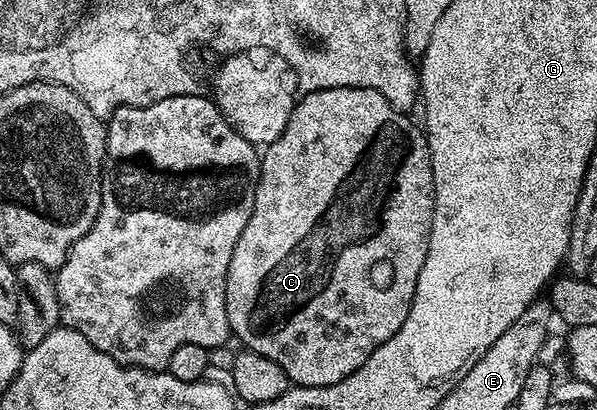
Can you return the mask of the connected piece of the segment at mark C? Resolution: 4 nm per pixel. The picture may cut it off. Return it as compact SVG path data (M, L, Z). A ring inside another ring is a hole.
M337 87L307 91L295 102L288 117L288 125L284 125L284 133L280 133L280 137L276 137L276 141L261 152L252 217L248 217L244 233L240 233L240 241L236 241L236 249L232 249L232 261L228 265L226 308L230 330L236 339L238 335L241 346L276 361L276 365L284 369L291 384L300 387L331 387L344 381L344 377L356 373L356 369L360 369L360 365L364 365L371 353L384 345L384 341L388 341L388 337L395 335L400 325L404 325L404 317L408 317L408 309L416 293L416 281L420 277L420 269L424 269L434 216L434 178L430 150L423 128L419 124L417 127L410 117L395 109L383 95L376 93L376 89Z

